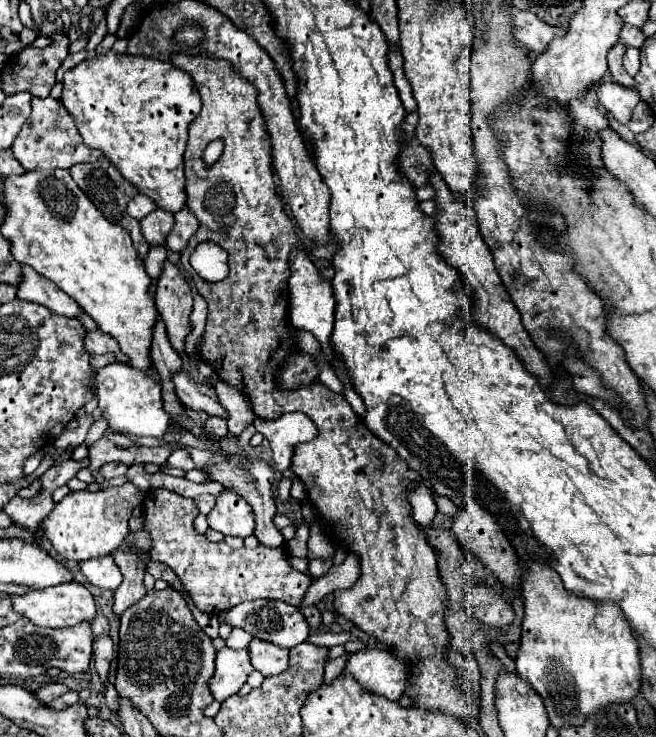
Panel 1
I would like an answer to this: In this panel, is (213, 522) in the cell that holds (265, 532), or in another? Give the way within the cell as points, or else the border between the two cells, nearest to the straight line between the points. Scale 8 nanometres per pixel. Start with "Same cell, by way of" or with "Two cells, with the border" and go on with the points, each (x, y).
Two cells, with the border (223, 487), (234, 489), (234, 492), (243, 496), (243, 499), (250, 503), (255, 514), (255, 530), (253, 534)

